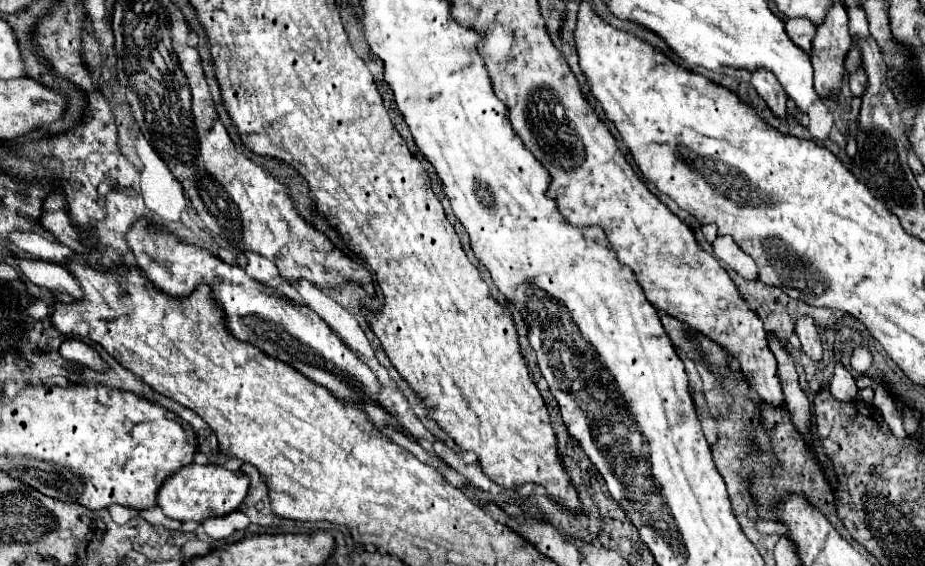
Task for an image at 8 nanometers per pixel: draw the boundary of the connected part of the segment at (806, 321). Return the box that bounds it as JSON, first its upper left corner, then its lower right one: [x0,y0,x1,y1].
[795,315,821,361]

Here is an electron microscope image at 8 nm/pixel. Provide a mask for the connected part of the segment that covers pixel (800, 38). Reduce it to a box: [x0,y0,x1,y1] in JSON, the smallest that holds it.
[785,17,815,53]

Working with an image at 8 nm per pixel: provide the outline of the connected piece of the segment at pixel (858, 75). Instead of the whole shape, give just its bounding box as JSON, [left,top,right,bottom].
[849,67,867,95]

